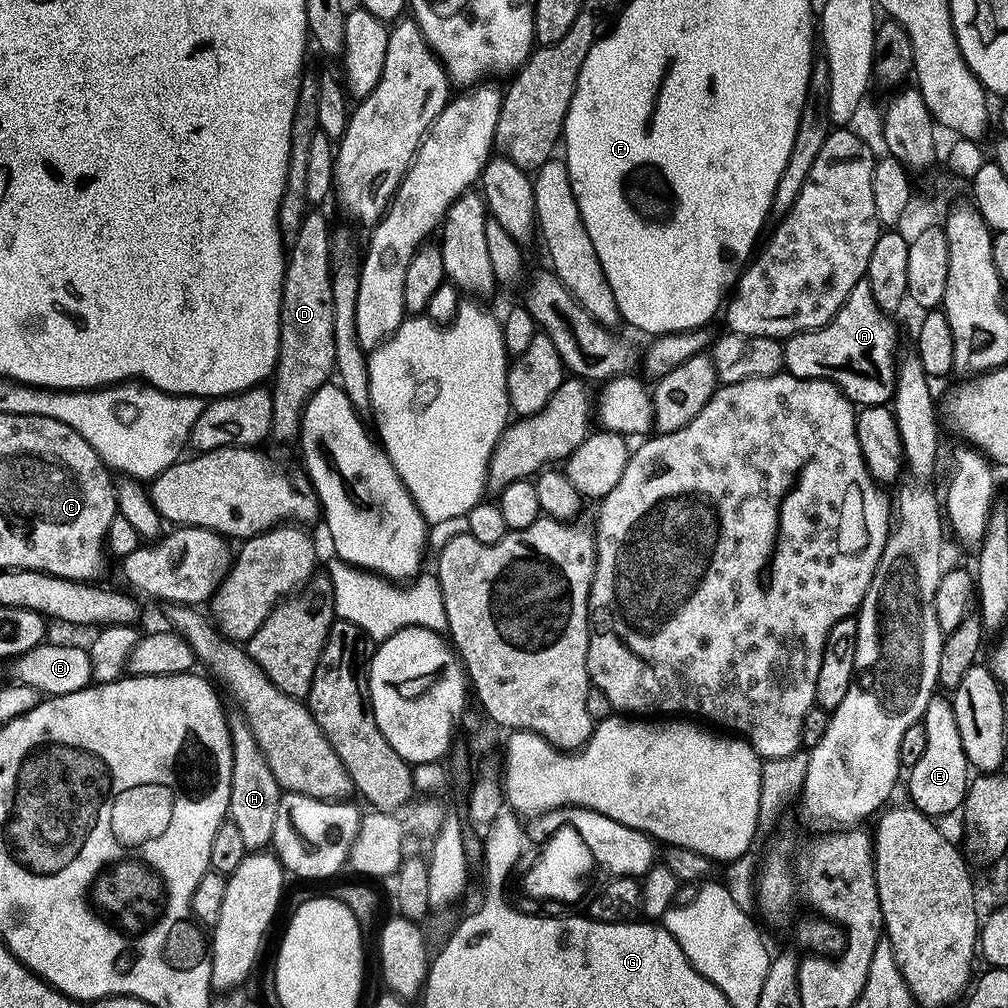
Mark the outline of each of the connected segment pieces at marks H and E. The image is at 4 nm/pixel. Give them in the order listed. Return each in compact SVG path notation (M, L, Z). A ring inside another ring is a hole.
M243 713L228 715L228 729L231 734L231 796L228 803L228 818L241 833L248 852L263 851L271 845L276 811L283 789L270 771L269 763L258 746L257 739Z
M937 694L930 698L922 723L926 732L926 750L907 773L908 796L917 810L941 818L963 805L970 783L970 765L966 750L962 750L962 730L958 730L958 718L947 695Z

